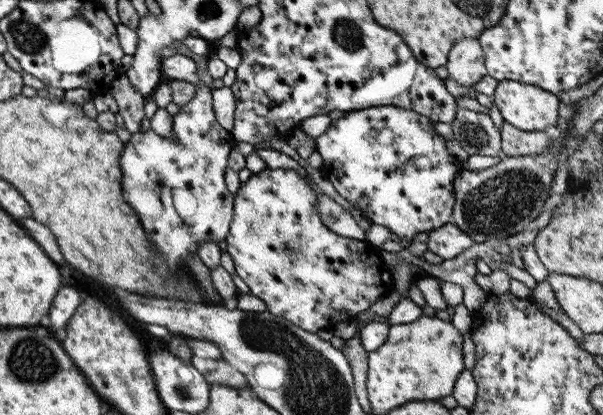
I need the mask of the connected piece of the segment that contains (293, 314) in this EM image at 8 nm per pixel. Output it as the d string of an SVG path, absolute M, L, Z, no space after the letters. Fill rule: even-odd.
M267 167L258 173L252 173L248 181L240 184L238 191L234 195L232 221L230 222L228 235L225 237L227 253L230 254L236 266L236 273L244 280L251 293L259 297L267 305L267 310L272 315L287 319L292 324L314 333L324 329L331 330L341 321L351 318L355 319L362 311L367 311L371 305L375 304L383 296L395 291L391 267L380 259L376 247L367 240L342 237L334 233L334 231L330 231L329 227L326 227L317 208L316 190L315 186L307 183L305 178L301 177L298 171L294 169L273 169Z

